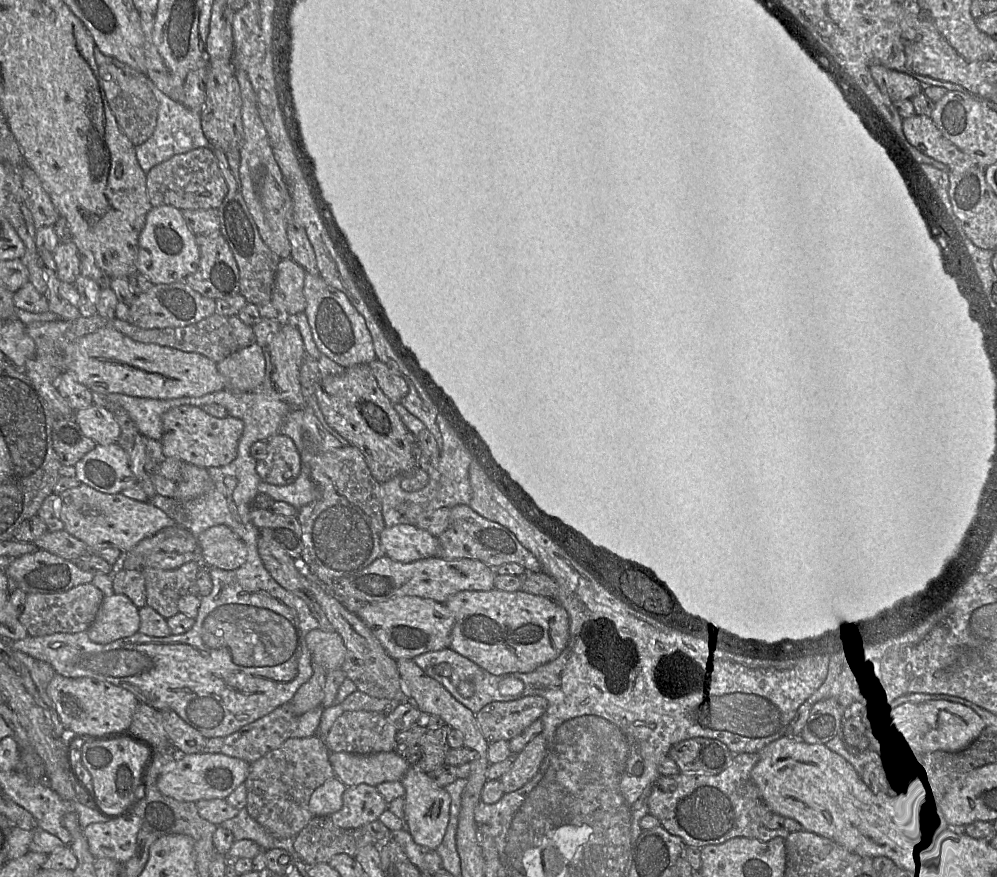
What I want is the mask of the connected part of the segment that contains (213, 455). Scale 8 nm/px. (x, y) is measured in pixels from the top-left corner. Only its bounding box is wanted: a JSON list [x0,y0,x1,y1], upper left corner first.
[160,405,244,467]

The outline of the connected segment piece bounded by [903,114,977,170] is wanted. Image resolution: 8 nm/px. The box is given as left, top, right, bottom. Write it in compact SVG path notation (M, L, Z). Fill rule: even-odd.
M930 116L903 119L904 133L919 151L948 166L949 170L977 166L973 158L948 140Z

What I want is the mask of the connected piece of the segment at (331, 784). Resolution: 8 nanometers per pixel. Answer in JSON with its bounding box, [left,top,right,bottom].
[309,776,346,816]

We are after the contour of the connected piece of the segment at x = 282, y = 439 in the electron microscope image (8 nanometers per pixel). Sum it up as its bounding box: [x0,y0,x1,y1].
[256,433,302,486]

